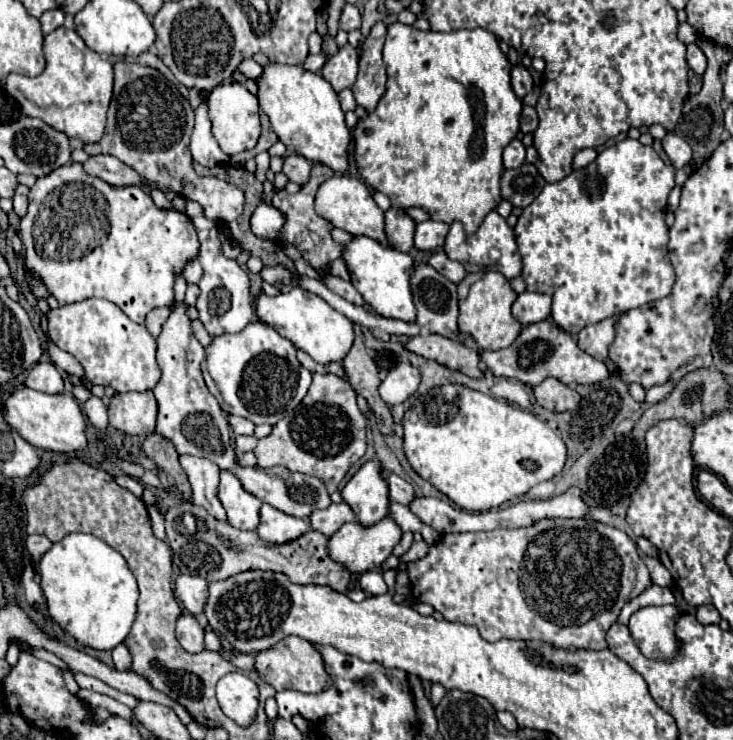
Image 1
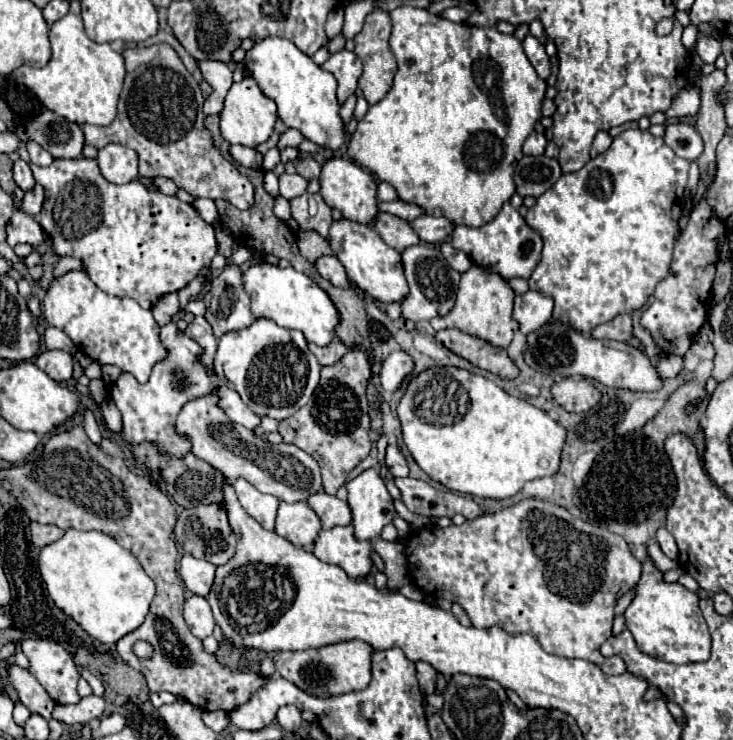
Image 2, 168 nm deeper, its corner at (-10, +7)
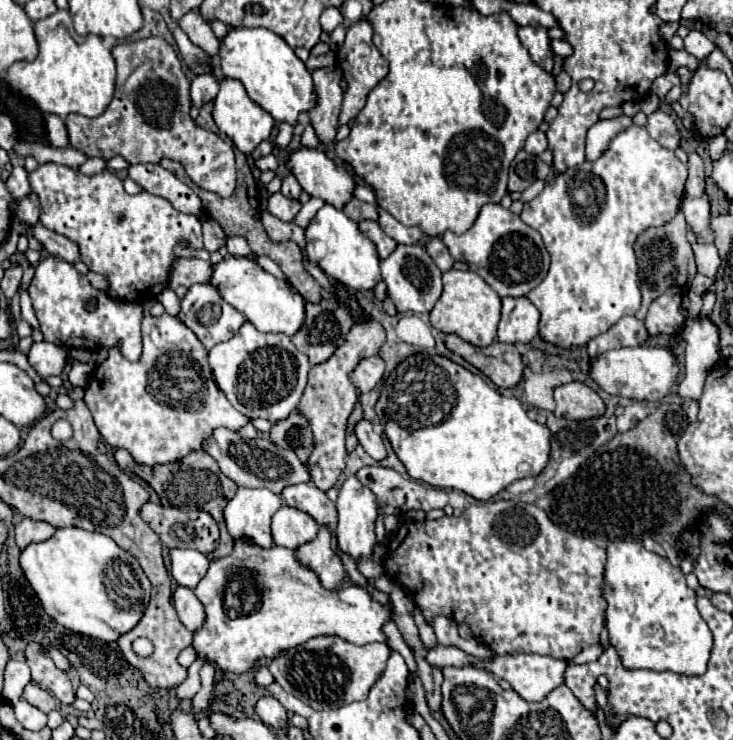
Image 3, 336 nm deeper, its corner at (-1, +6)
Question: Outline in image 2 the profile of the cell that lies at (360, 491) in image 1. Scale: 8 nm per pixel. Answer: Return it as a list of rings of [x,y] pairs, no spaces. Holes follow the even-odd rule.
[[[375,468],[361,472],[347,484],[349,506],[353,512],[353,526],[357,540],[379,538],[383,526],[395,518],[393,500],[387,492],[385,480]]]

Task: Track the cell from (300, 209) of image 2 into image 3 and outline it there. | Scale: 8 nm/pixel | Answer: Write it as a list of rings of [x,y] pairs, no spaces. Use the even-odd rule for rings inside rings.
[[[274,193],[268,197],[268,213],[272,213],[274,217],[282,219],[282,221],[292,221],[294,215],[300,211],[302,203],[300,201],[292,201],[292,199],[286,199],[282,193]]]

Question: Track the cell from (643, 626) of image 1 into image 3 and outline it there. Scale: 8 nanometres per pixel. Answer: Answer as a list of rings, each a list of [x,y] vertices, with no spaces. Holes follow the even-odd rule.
[[[614,541],[606,547],[602,591],[602,597],[606,599],[604,621],[610,635],[610,645],[618,651],[624,669],[672,671],[688,677],[706,673],[714,639],[712,631],[696,609],[696,593],[686,585],[686,577],[680,567],[674,567],[666,557],[646,551],[638,541]]]

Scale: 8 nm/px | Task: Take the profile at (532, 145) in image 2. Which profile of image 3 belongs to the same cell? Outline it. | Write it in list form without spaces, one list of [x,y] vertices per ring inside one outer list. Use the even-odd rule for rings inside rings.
[[[534,131],[528,139],[526,139],[526,147],[524,151],[528,151],[530,155],[542,155],[548,147],[548,139],[546,139],[546,133],[544,131]]]

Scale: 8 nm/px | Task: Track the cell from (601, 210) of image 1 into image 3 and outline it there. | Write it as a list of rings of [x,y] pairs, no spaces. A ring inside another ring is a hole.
[[[632,125],[630,129],[618,133],[618,137],[614,137],[614,141],[610,143],[610,149],[602,153],[598,161],[590,163],[590,169],[594,169],[594,175],[598,175],[606,187],[606,203],[600,209],[600,213],[594,217],[594,225],[592,223],[584,225],[576,221],[574,207],[566,191],[564,175],[558,175],[554,181],[546,183],[540,195],[524,203],[520,215],[520,219],[526,225],[530,225],[542,235],[544,245],[552,257],[552,265],[546,279],[542,281],[542,285],[538,285],[538,289],[532,289],[528,293],[528,299],[540,311],[538,335],[542,341],[558,345],[562,349],[584,347],[590,339],[606,333],[624,315],[634,315],[640,309],[634,241],[644,229],[652,225],[662,225],[674,217],[674,213],[680,207],[684,195],[684,183],[686,183],[686,165],[678,161],[674,151],[662,147],[646,133],[644,127],[638,125]]]

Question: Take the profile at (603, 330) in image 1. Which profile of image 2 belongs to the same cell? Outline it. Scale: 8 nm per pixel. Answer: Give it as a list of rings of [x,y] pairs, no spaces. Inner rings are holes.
[[[619,314],[613,320],[597,326],[591,332],[593,338],[607,338],[607,340],[617,340],[617,342],[627,342],[631,338],[631,316],[629,314]]]

